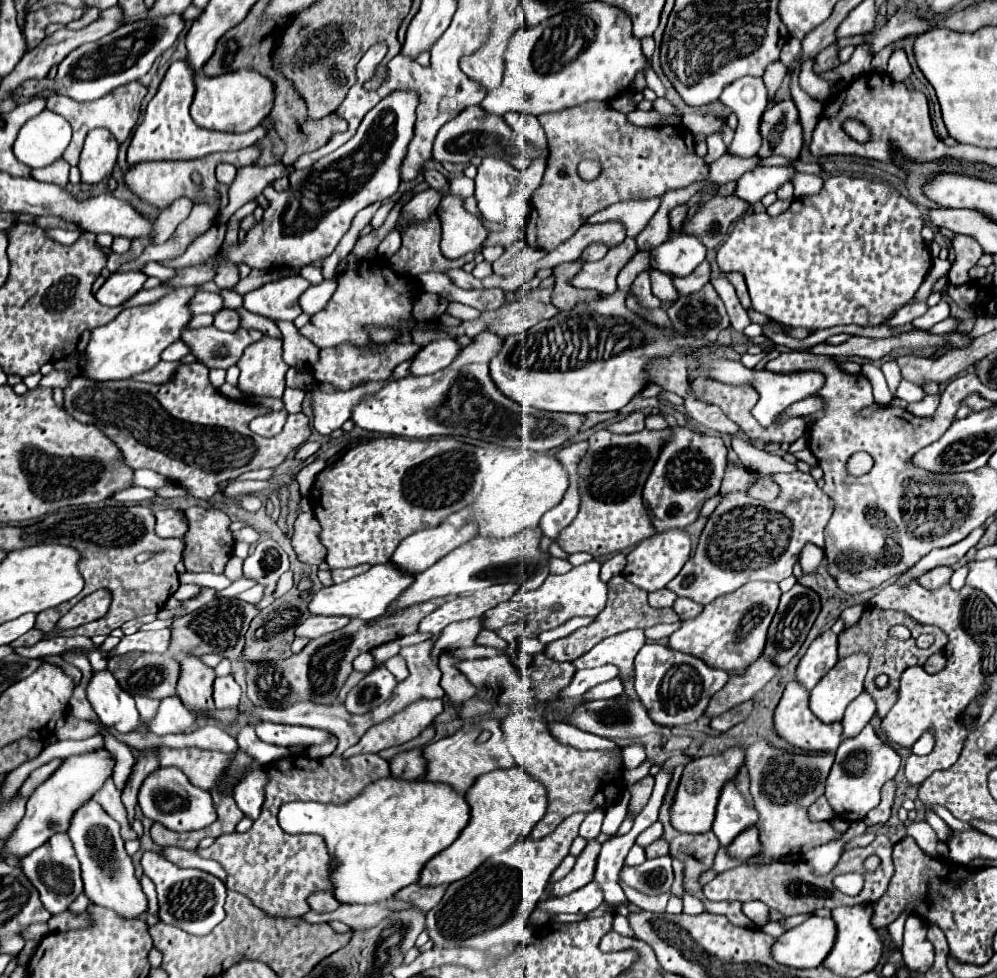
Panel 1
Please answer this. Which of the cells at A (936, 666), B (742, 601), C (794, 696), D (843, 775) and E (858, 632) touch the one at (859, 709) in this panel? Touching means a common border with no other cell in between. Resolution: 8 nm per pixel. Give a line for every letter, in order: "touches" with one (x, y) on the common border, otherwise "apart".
A: apart
B: apart
C: touches (841, 730)
D: touches (857, 733)
E: touches (872, 699)

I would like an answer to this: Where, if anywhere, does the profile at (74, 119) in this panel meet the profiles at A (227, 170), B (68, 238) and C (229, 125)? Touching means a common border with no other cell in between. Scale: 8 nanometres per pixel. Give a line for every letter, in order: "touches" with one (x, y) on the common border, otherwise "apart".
A: apart
B: apart
C: apart

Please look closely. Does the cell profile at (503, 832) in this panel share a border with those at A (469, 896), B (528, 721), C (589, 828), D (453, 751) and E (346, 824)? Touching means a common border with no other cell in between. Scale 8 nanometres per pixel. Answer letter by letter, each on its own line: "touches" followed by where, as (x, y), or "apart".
A: touches (466, 877)
B: touches (544, 789)
C: apart
D: touches (485, 773)
E: touches (452, 842)

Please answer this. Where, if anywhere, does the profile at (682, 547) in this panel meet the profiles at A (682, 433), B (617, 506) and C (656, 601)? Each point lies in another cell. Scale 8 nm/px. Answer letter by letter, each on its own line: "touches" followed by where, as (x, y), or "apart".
A: touches (670, 528)
B: touches (645, 537)
C: touches (657, 589)

